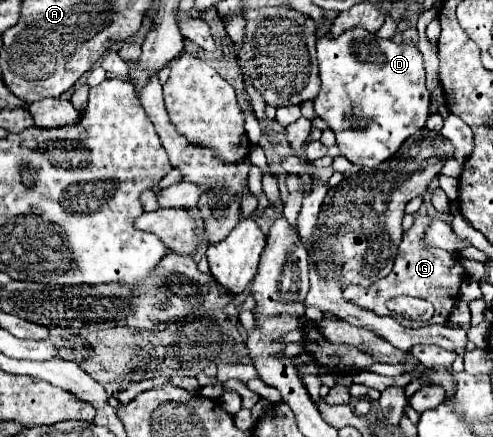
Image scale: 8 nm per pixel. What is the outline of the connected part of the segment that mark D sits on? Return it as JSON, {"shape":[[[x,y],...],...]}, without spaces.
{"shape":[[[349,29],[341,37],[321,35],[317,41],[321,93],[315,99],[315,113],[329,123],[337,135],[337,147],[343,155],[359,167],[377,167],[397,153],[403,141],[425,127],[429,117],[429,91],[425,87],[425,67],[419,49],[409,43],[395,43],[393,39],[379,39],[365,29]]]}

